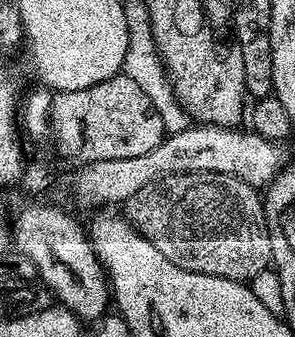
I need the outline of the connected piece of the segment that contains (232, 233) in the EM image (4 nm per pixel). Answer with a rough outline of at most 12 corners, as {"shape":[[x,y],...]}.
{"shape":[[172,173],[123,216],[175,267],[249,283],[270,268],[262,194]]}

